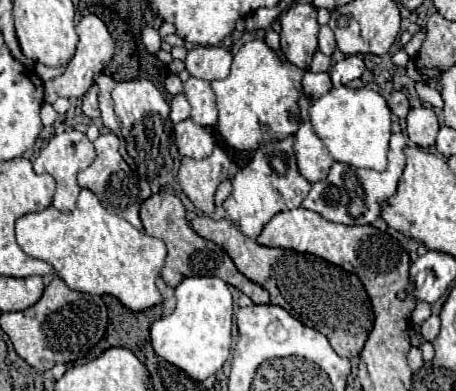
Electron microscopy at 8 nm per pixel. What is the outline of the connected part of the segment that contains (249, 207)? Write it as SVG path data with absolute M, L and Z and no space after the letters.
M293 136L275 142L275 144L267 144L263 148L259 148L251 162L239 170L235 174L233 180L233 192L225 202L223 208L227 212L227 220L245 236L249 238L257 238L263 230L263 226L277 214L283 210L291 210L301 206L303 198L309 194L311 184L299 174L297 170L297 162L295 162L295 154L293 154Z

